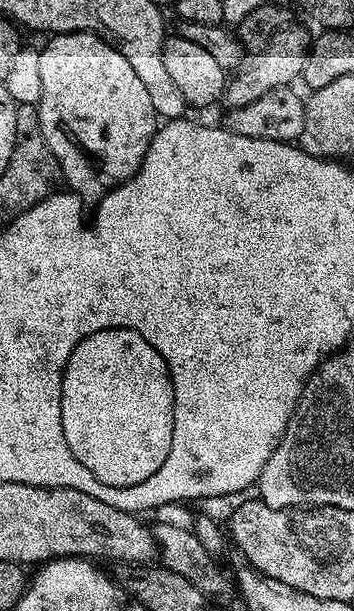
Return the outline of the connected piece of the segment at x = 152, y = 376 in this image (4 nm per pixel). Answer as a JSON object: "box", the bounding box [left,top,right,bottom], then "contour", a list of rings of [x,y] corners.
{"box":[61,323,177,491],"contour":[[[109,323],[109,327],[97,327],[97,331],[89,331],[89,335],[81,335],[81,339],[77,339],[73,347],[69,347],[69,355],[65,355],[65,360],[67,360],[66,376],[70,380],[77,379],[73,391],[72,386],[69,385],[61,389],[61,413],[65,421],[65,436],[71,453],[75,453],[81,464],[90,473],[95,473],[95,477],[103,481],[103,485],[113,487],[117,491],[145,487],[145,483],[149,483],[149,479],[153,479],[153,475],[157,475],[157,471],[161,471],[161,467],[169,463],[169,455],[173,455],[173,435],[177,435],[177,383],[173,383],[173,367],[169,367],[169,359],[165,359],[161,347],[157,347],[157,343],[153,343],[153,339],[145,335],[145,331],[137,331],[137,327],[132,327],[130,323]]]}

